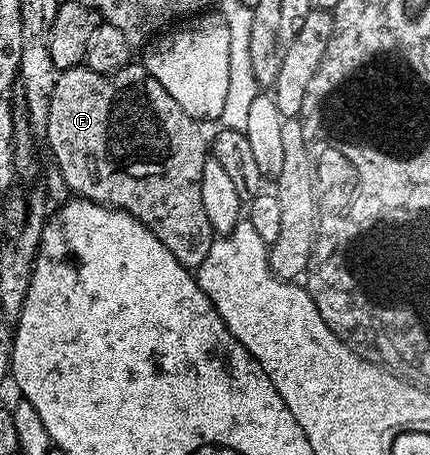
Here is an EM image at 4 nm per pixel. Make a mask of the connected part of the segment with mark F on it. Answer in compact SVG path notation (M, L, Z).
M81 64L57 73L54 96L50 96L50 120L46 143L48 142L49 148L52 149L52 158L60 169L61 180L72 189L73 195L87 198L89 202L97 202L99 206L124 210L137 218L143 226L150 228L150 232L154 232L154 236L158 236L158 240L162 240L162 244L170 248L174 260L178 260L186 267L195 268L202 264L202 260L206 260L206 252L210 252L214 241L212 225L210 220L206 220L206 208L202 208L202 168L204 161L210 156L210 146L206 141L206 134L204 138L203 132L200 131L200 126L201 123L197 119L191 118L186 112L182 112L182 108L178 108L174 96L170 96L170 92L166 92L166 88L162 88L162 84L154 80L154 76L147 74L143 65L129 64L123 66L117 74L99 74Z

